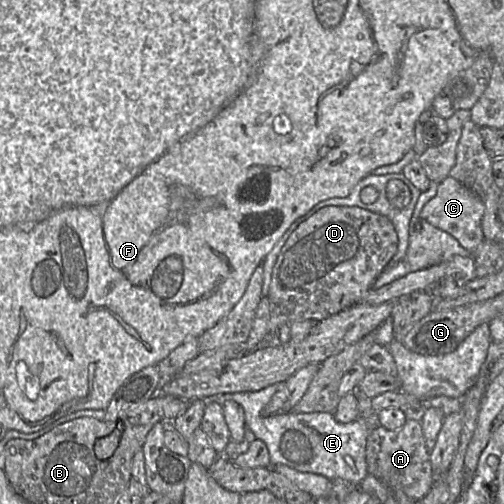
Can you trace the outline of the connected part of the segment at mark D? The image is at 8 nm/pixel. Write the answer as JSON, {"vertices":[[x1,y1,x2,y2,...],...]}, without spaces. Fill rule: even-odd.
{"vertices":[[325,206,303,221,288,237,272,270,267,297,270,301,268,337,276,336,282,324,320,321,363,299,397,252,398,236,391,220,358,206]]}

